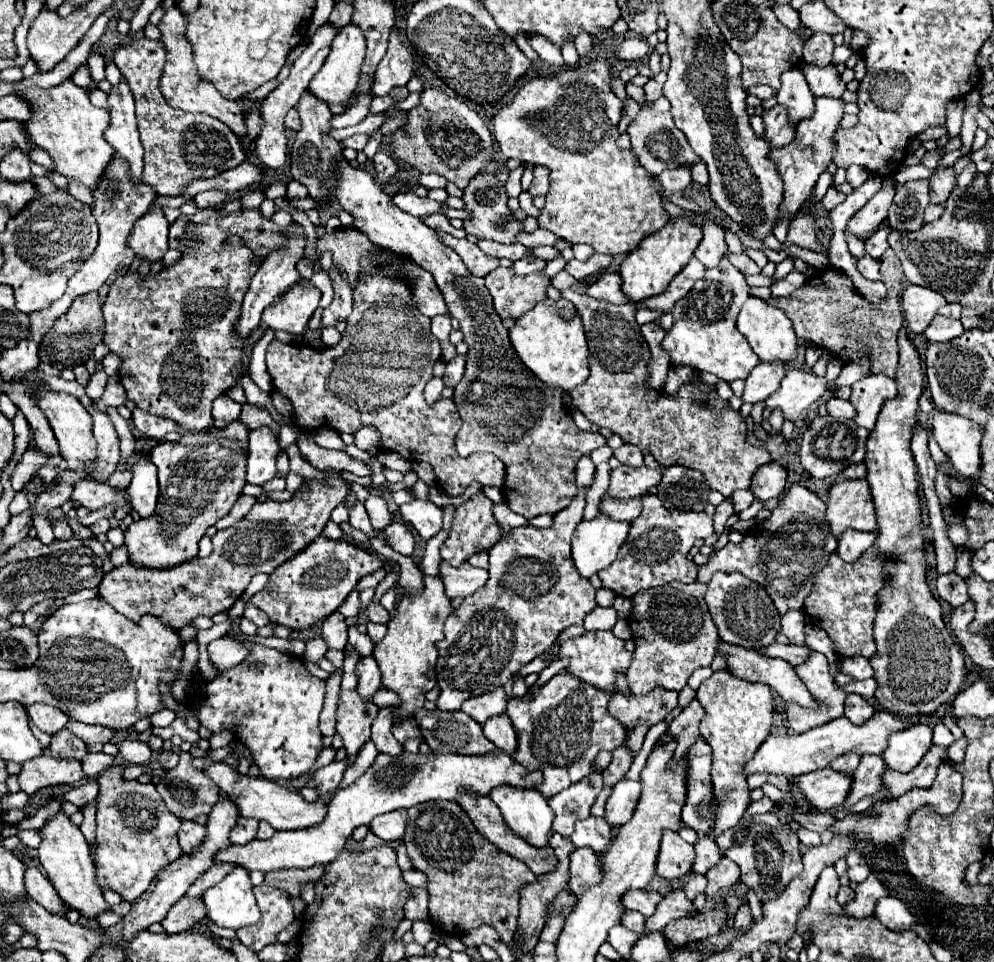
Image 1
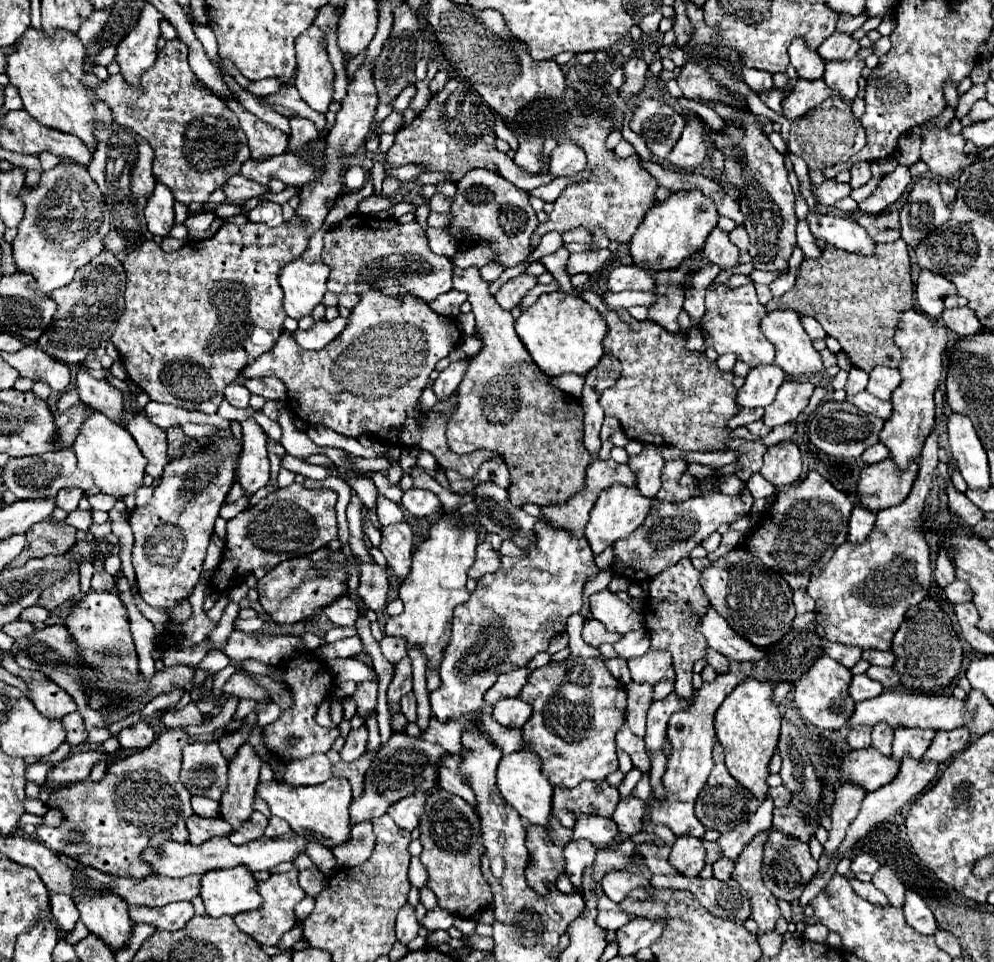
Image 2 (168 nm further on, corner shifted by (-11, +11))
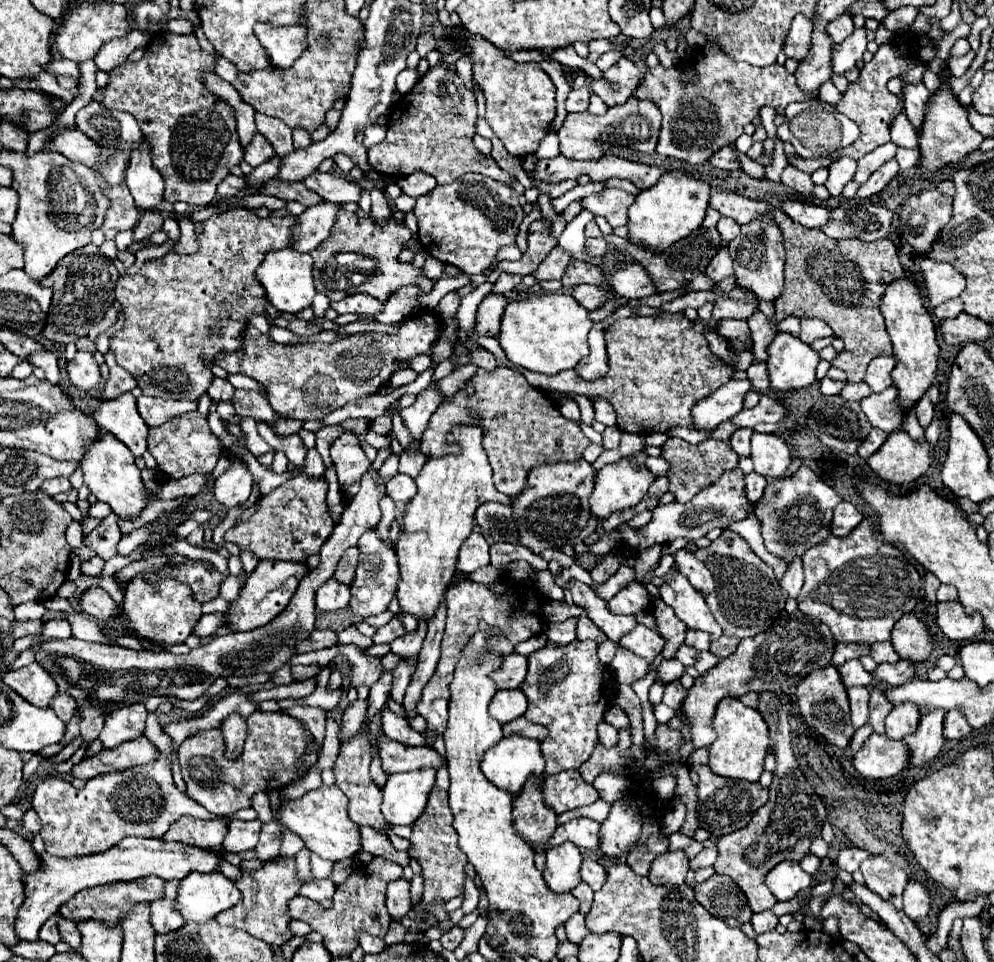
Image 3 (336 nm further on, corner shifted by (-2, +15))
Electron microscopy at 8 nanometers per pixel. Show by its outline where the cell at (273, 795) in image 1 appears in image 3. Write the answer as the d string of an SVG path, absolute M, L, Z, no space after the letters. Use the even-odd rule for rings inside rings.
M320 786L298 800L280 804L280 822L296 832L308 850L314 854L338 862L344 858L352 858L362 850L360 844L360 826L350 820L348 816L348 800L338 786Z

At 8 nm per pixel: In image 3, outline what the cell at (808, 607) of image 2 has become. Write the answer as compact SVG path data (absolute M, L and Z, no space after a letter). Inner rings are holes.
M794 556L794 560L790 562L786 574L784 574L784 580L780 582L780 586L788 592L788 596L796 598L800 594L800 588L804 584L804 570L802 570L802 560L800 556Z

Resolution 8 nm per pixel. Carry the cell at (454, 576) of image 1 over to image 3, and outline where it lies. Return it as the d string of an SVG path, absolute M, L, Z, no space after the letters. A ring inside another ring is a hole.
M472 532L464 540L464 544L462 544L460 552L458 552L456 568L466 572L466 574L472 574L476 568L488 566L490 564L490 552L488 550L490 550L490 544L486 542L486 538L482 534L478 534L478 532Z

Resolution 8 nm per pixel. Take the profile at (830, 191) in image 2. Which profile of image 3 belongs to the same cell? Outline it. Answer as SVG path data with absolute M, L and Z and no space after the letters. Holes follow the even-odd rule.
M786 166L782 176L780 176L782 184L784 186L790 186L792 190L796 190L798 194L804 194L804 196L810 196L812 194L812 188L814 188L814 182L810 180L810 174L806 172L800 172L796 170L794 166Z

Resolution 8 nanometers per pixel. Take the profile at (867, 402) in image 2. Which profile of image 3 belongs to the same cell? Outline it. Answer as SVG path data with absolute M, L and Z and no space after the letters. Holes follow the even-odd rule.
M890 386L880 394L870 394L860 402L860 406L874 428L880 428L890 434L902 426L904 408L898 402L896 386Z

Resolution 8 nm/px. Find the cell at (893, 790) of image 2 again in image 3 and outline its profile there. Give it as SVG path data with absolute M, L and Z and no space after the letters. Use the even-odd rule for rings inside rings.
M934 708L934 712L920 712L920 722L914 734L906 736L906 744L910 746L910 766L922 766L932 762L942 744L942 724L944 724L946 712L940 708Z

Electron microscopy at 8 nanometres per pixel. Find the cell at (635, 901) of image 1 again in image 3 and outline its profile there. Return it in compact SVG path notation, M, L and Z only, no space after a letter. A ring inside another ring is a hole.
M584 860L582 868L580 868L580 878L592 890L600 890L604 886L604 880L606 880L606 870L602 864L598 864L594 860Z

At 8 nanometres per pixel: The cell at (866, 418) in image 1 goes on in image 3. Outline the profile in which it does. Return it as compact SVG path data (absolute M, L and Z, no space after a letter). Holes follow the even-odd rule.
M878 356L870 362L868 372L864 382L872 388L872 392L882 392L892 384L892 370L896 366L896 358L894 356Z

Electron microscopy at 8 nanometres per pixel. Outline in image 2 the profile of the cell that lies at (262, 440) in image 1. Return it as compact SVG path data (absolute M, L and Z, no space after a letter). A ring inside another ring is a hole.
M243 420L243 450L237 466L237 482L245 488L245 494L255 494L269 482L269 456L267 456L267 434L255 420Z

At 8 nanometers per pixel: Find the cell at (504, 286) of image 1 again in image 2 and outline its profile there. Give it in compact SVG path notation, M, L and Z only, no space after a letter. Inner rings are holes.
M521 274L517 278L511 278L507 280L495 294L495 300L505 308L505 310L513 310L521 298L537 284L537 276L531 276L531 274Z

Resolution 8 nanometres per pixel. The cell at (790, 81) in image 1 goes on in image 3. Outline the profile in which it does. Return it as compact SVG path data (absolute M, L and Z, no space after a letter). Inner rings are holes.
M798 14L792 22L792 28L788 32L784 52L788 58L796 58L798 62L808 56L810 50L810 34L812 34L812 20Z

